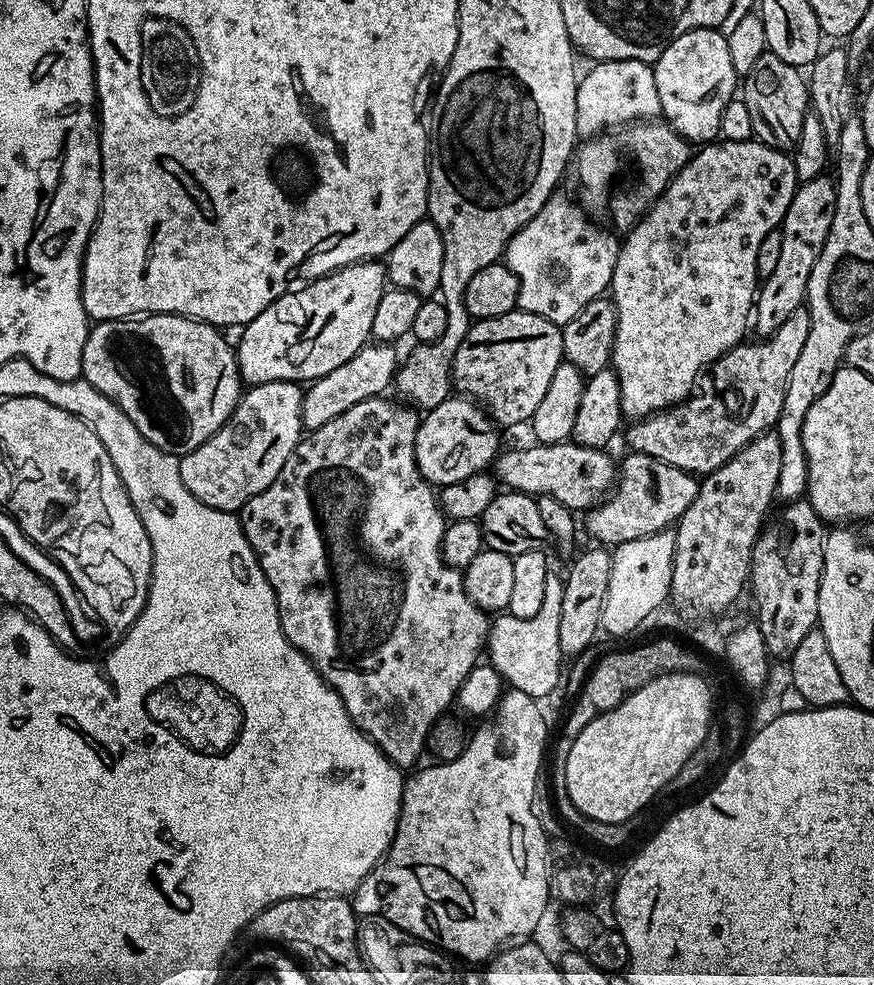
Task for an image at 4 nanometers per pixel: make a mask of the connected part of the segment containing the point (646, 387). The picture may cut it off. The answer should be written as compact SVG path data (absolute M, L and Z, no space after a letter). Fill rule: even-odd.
M753 138L750 140L725 140L708 142L703 145L700 153L693 155L687 166L676 175L666 186L666 190L652 204L651 210L623 237L618 262L614 266L612 283L610 285L610 299L616 307L616 333L612 347L612 363L622 398L620 411L629 421L635 422L654 416L665 408L672 408L681 400L687 400L693 391L694 385L700 379L701 372L705 371L719 356L726 354L745 339L744 331L749 331L750 317L754 312L754 301L758 295L758 246L762 246L762 238L766 234L777 231L786 218L786 210L790 210L790 202L794 198L798 181L794 162L787 151L771 148Z

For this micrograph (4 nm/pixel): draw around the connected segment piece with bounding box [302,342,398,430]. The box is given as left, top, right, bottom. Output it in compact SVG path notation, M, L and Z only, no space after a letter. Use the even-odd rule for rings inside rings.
M369 342L364 345L350 362L342 362L338 370L330 370L322 378L311 381L304 388L304 402L302 404L302 422L305 429L311 430L318 426L326 426L330 418L338 418L338 414L346 414L350 406L358 406L358 402L380 398L385 395L387 388L391 389L398 367L398 356L391 343Z

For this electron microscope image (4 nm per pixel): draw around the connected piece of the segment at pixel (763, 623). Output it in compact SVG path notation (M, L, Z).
M801 498L785 503L784 509L776 516L776 521L769 523L756 539L752 551L752 571L750 573L750 592L756 598L755 623L760 625L760 633L766 642L769 657L784 656L791 658L794 650L818 624L818 590L824 565L825 521L813 510L807 499Z

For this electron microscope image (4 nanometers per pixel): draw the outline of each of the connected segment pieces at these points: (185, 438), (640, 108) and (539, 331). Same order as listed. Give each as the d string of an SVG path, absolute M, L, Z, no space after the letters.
M171 312L141 318L101 320L89 331L82 350L82 376L94 390L110 398L138 426L142 438L177 458L198 450L228 421L242 395L235 347L224 341L223 331L199 318Z
M606 60L591 65L588 73L579 77L576 86L576 130L581 137L591 138L605 130L633 122L652 122L661 115L658 102L658 86L654 82L652 64L637 60Z
M513 310L469 327L458 354L454 354L452 383L457 393L483 405L497 425L525 423L538 410L538 402L563 360L561 325L538 314Z

